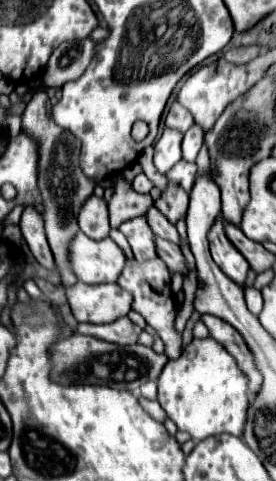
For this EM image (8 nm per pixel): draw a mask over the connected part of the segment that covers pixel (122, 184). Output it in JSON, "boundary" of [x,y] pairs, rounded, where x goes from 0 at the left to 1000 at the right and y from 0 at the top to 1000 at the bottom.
{"boundary":[[[435,366],[420,370],[420,391],[413,391],[413,407],[391,420],[391,437],[399,437],[399,470],[428,474],[442,462],[493,453],[493,449],[522,449],[536,428],[551,428],[551,412],[543,403],[500,403],[457,374],[442,374]]]}

